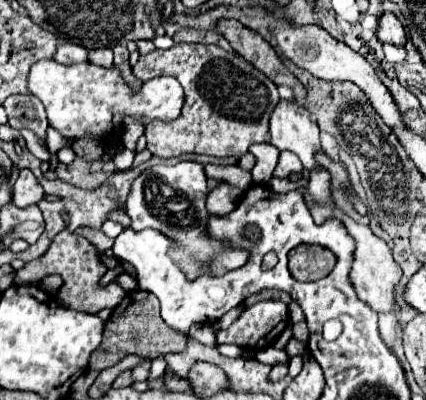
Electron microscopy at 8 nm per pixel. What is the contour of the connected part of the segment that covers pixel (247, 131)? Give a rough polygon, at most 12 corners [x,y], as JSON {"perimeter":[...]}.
{"perimeter":[[217,45],[139,57],[141,81],[185,89],[145,125],[155,157],[243,157],[269,143],[277,85]]}

